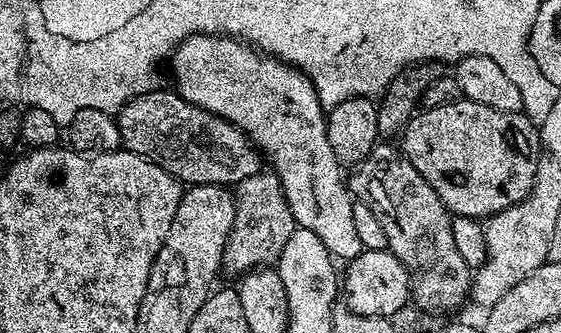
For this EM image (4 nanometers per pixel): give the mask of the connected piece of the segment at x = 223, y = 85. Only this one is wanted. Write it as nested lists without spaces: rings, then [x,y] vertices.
[[[191,34],[174,49],[173,62],[172,86],[181,98],[228,120],[245,132],[258,147],[269,169],[284,188],[284,196],[288,200],[288,208],[295,223],[301,229],[316,232],[316,236],[324,240],[324,248],[328,248],[335,259],[349,260],[362,253],[360,236],[356,233],[356,223],[352,217],[355,199],[344,174],[342,178],[344,167],[336,160],[332,144],[328,144],[327,111],[322,109],[309,78],[297,66],[291,66],[281,58],[263,56],[255,47],[239,39],[217,34]]]

